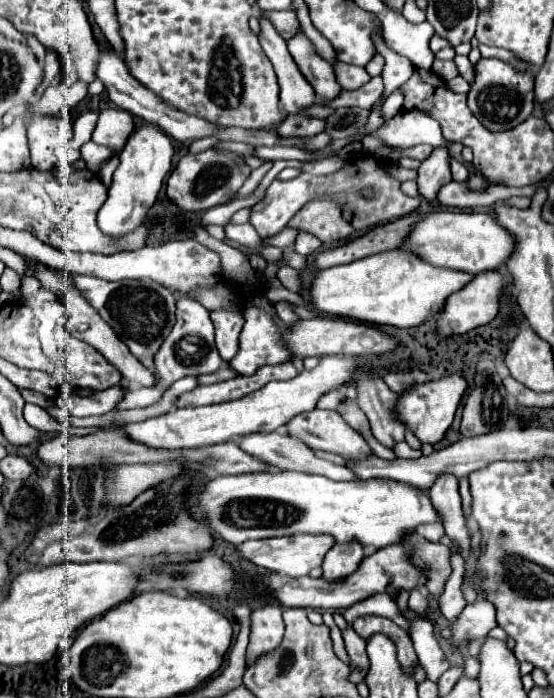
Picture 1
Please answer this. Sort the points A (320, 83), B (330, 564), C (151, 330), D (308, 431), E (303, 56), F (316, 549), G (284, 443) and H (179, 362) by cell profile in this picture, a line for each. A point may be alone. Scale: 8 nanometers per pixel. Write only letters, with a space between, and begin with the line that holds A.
A E
B
C
D
F
G
H

